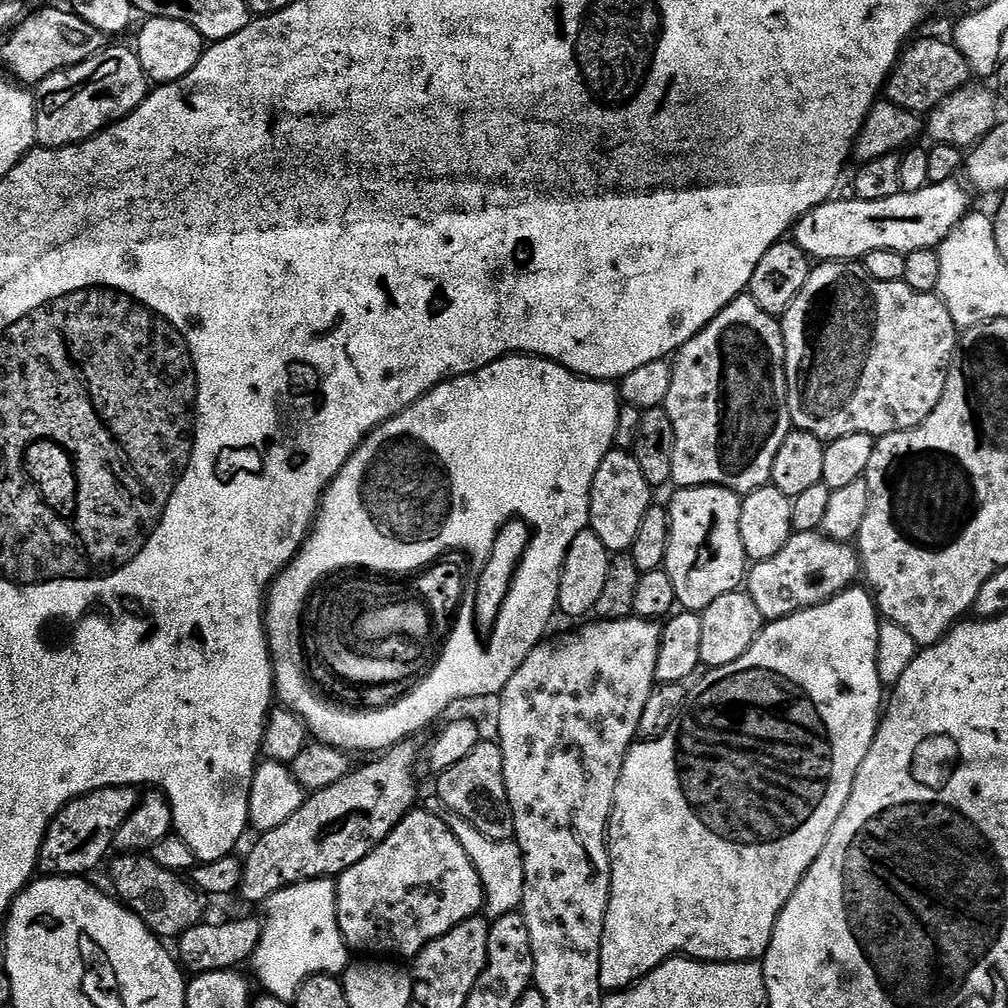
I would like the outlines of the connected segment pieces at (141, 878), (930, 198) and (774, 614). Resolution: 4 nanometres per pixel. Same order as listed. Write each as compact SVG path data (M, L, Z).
M120 854L112 864L112 888L117 900L129 908L142 922L161 938L179 938L190 926L205 919L205 897L187 879L158 866L148 854Z
M955 179L927 184L922 190L913 192L901 190L894 194L894 198L878 198L878 202L855 198L827 200L796 223L794 243L816 262L860 262L867 252L874 250L894 250L907 254L914 250L939 249L940 243L970 211L969 189L960 183L959 179Z
M819 531L798 532L788 539L778 554L774 554L774 558L757 560L749 567L746 591L754 598L754 606L758 606L765 621L771 622L833 600L839 592L853 587L861 572L857 549L851 543L832 540Z

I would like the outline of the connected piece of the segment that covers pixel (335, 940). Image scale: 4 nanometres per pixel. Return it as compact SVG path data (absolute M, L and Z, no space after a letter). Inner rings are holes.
M331 879L304 880L301 884L295 884L289 888L278 890L265 900L262 911L268 917L263 917L260 929L260 941L254 950L250 967L256 971L255 983L261 984L267 995L278 998L282 1002L291 1005L296 999L298 990L304 980L311 976L335 976L339 977L350 963L350 949L344 943L342 930L338 926L338 914L336 913L336 886Z

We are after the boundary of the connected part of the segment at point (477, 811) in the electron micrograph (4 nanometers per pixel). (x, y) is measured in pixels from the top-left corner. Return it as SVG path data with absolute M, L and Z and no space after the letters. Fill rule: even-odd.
M488 738L481 739L478 746L474 746L474 750L470 750L470 754L466 754L466 758L462 758L462 762L454 762L454 766L450 766L446 771L439 773L436 784L436 792L440 795L440 800L453 812L456 816L461 816L465 825L471 826L477 832L486 834L486 838L491 840L511 840L515 837L514 818L510 810L510 802L506 794L506 782L504 781L504 759L502 758L502 750L499 743L488 741Z

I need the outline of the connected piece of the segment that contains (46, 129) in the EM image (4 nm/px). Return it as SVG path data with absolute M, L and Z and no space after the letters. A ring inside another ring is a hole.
M105 47L103 52L96 53L81 64L50 74L50 78L43 80L35 89L37 145L42 148L65 148L71 144L81 144L83 140L89 140L104 131L108 125L129 116L145 100L149 91L148 75L142 70L142 62L132 48Z

